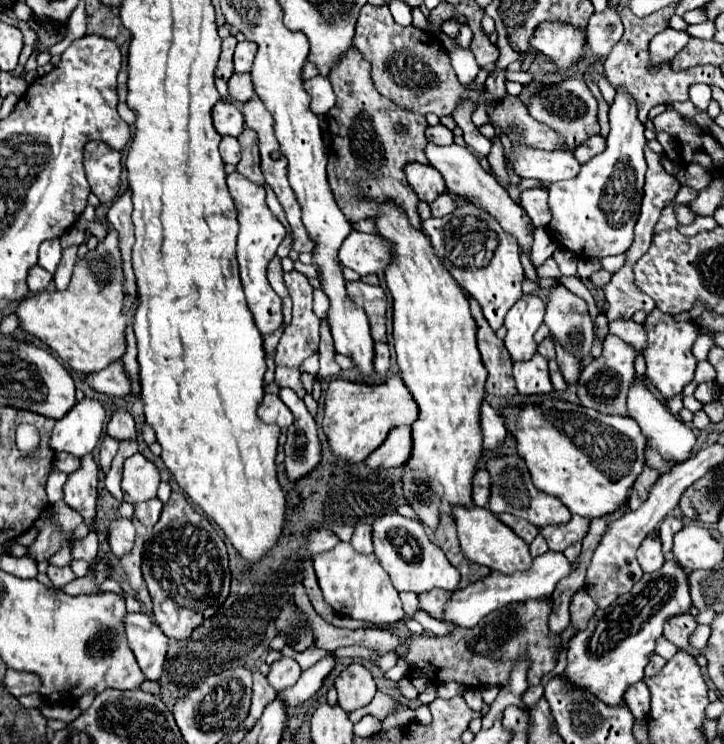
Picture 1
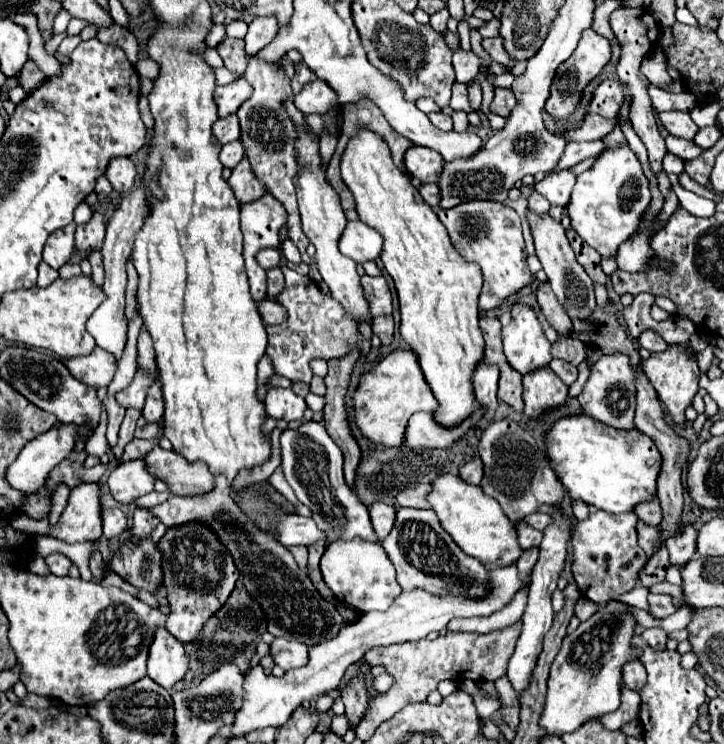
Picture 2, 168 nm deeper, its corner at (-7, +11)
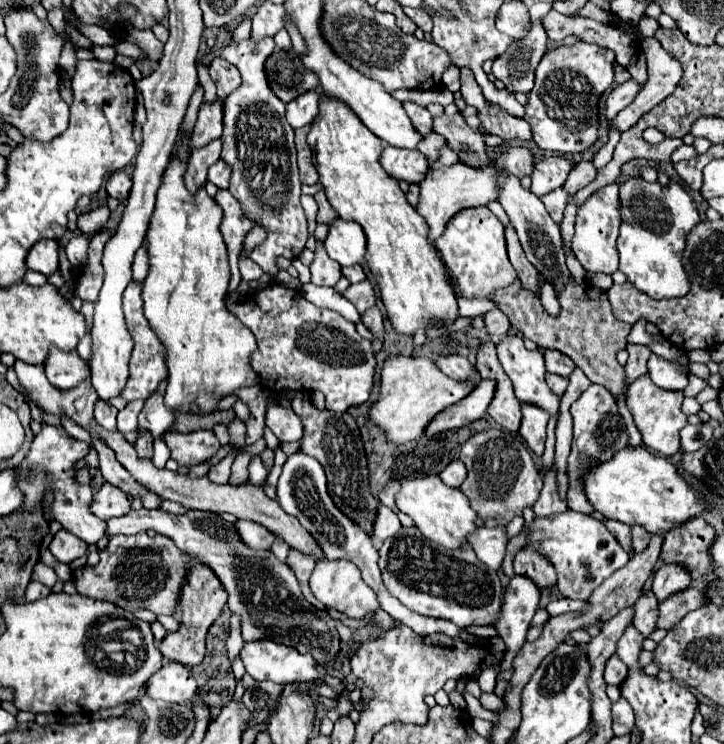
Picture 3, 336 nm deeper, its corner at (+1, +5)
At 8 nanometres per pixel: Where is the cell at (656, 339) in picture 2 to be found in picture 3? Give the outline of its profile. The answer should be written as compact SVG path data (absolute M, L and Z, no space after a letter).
M651 354L647 366L649 366L651 380L653 380L657 386L661 386L661 388L665 388L665 390L683 390L683 388L687 386L687 376L685 376L685 374L679 374L679 372L675 370L675 366L669 364L667 360L663 360L661 356Z

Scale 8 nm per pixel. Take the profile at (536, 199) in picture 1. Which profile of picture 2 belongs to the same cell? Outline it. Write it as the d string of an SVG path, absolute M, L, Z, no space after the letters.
M571 170L559 172L559 174L549 174L545 180L537 182L537 190L551 202L557 206L565 206L569 202L573 184L577 180L577 174Z

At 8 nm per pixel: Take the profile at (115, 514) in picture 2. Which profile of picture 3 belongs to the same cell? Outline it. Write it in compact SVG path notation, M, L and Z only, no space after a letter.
M45 424L43 430L35 436L29 454L25 456L25 460L21 464L21 482L23 482L21 486L25 490L25 502L23 502L21 508L33 510L37 504L41 504L45 484L51 484L55 488L53 520L59 520L63 524L63 528L71 530L73 534L77 534L87 544L97 544L99 538L105 536L105 526L107 524L91 512L91 488L89 486L79 486L73 480L73 476L75 476L73 464L83 460L87 450L89 450L87 442L71 440L65 434L65 430Z

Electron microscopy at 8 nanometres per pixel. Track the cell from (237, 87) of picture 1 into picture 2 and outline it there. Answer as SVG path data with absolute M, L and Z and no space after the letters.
M239 78L239 80L233 80L231 84L217 86L213 96L215 96L213 100L217 104L219 118L225 118L229 114L235 114L237 108L241 106L241 102L251 96L251 86L243 78Z

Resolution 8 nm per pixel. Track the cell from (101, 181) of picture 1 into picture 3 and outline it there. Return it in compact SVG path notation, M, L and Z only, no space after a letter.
M123 170L113 172L113 174L109 176L109 180L107 180L107 192L109 192L109 196L113 196L113 198L117 198L117 200L127 198L129 186L131 186L131 178L127 178L127 174L125 174Z

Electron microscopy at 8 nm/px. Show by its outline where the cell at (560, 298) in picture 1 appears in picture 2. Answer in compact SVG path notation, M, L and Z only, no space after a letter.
M527 208L527 220L529 220L531 236L535 242L535 254L539 256L543 270L549 276L549 282L551 282L551 288L553 288L557 300L563 304L563 308L567 312L593 312L593 308L595 308L593 282L587 276L587 272L583 270L583 266L577 262L575 252L565 236L565 228L561 226L561 222L553 220L549 216L549 212L537 214L537 212L531 212L529 208Z

